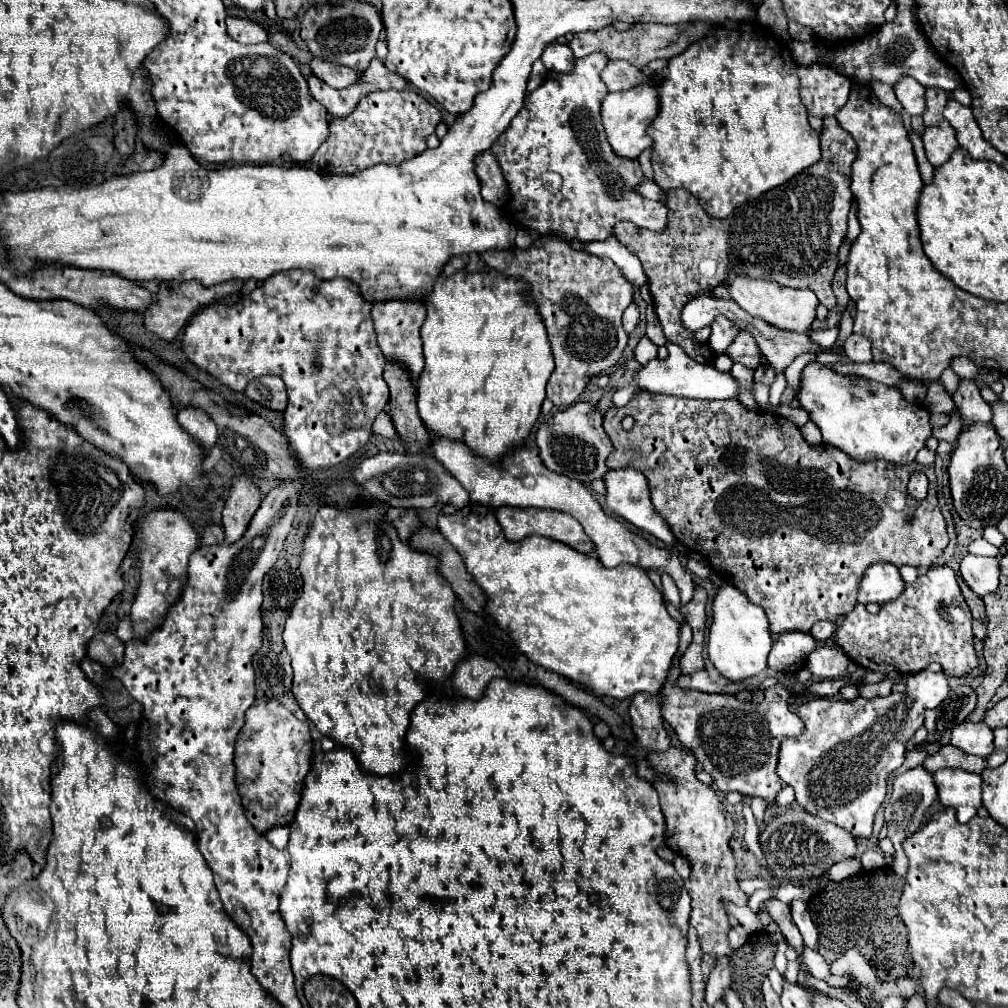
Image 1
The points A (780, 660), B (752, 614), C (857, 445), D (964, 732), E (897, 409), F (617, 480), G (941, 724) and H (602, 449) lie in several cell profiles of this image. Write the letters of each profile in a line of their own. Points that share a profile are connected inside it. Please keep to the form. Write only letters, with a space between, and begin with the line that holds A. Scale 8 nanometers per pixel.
A
B
C E
D
F
G
H

